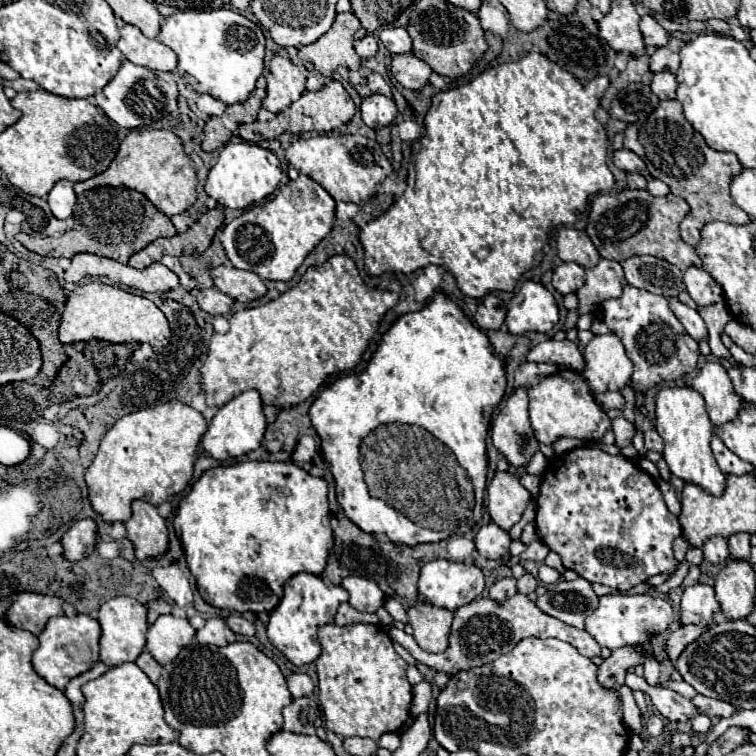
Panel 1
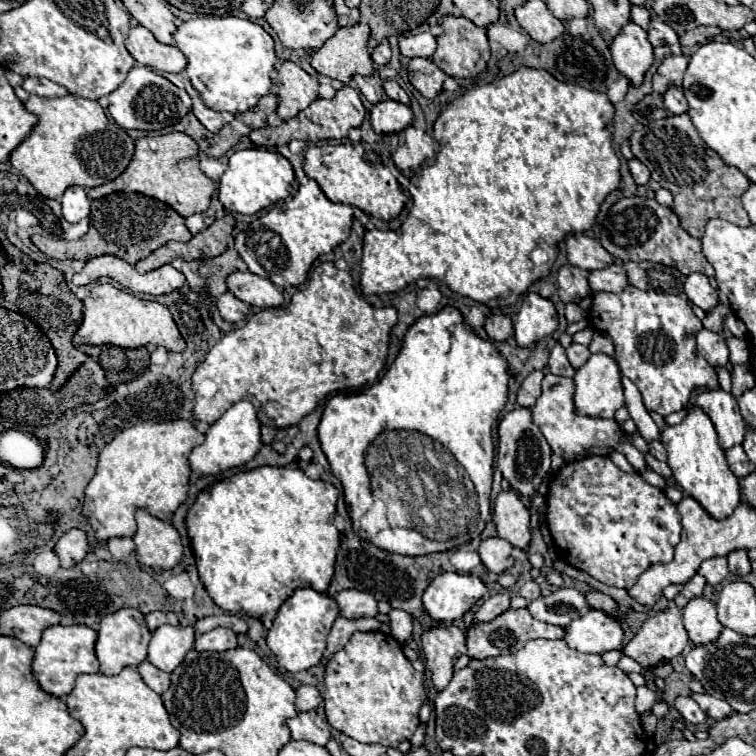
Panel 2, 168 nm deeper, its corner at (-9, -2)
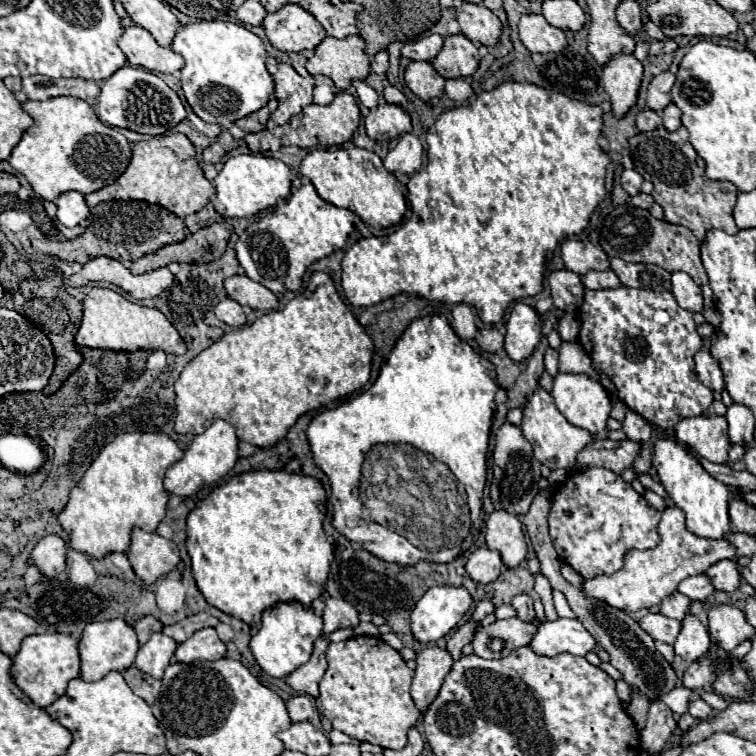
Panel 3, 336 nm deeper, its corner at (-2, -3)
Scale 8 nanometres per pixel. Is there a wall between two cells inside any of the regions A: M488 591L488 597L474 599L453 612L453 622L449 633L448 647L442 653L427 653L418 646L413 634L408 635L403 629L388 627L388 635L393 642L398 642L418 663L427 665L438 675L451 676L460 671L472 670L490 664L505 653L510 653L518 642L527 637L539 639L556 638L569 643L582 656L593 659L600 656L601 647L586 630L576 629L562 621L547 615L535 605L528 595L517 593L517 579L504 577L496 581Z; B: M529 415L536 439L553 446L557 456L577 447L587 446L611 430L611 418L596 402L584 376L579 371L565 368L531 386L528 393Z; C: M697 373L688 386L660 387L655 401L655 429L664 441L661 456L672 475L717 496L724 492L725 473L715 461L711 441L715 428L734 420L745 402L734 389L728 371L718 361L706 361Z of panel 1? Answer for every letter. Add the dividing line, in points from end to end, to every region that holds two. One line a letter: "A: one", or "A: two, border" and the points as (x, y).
A: two, border (516, 592), (503, 600), (491, 599), (489, 595)
B: two, border (589, 443), (585, 439), (578, 437), (561, 436), (553, 445)
C: two, border (690, 384), (704, 399), (705, 410), (709, 420), (715, 427)

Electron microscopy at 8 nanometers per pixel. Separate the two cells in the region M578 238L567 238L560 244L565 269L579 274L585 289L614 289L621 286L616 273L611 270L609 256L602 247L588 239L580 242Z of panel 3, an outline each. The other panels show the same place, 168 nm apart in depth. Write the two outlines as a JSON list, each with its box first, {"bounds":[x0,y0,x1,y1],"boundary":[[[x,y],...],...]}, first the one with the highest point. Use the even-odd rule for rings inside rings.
[{"bounds":[560,238,611,277],"boundary":[[[567,238],[560,244],[565,269],[579,274],[580,277],[587,274],[589,270],[611,269],[609,256],[604,253],[602,247],[592,244],[588,239],[580,242],[580,239],[582,238]]]},{"bounds":[581,269,621,290],"boundary":[[[611,269],[603,271],[589,270],[581,279],[585,289],[589,290],[614,289],[621,286],[618,276]]]}]

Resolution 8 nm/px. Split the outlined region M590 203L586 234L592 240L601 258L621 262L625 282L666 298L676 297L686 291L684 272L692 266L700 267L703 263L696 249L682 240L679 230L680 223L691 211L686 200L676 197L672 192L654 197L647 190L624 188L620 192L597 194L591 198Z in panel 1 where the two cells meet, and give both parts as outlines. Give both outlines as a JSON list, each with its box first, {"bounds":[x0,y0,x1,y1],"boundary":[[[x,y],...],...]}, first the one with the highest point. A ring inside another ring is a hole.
[{"bounds":[585,188,702,272],"boundary":[[[624,188],[620,192],[597,194],[591,198],[590,203],[588,224],[585,231],[601,258],[621,262],[628,257],[648,255],[664,259],[678,267],[682,272],[692,266],[702,266],[702,258],[698,256],[694,247],[682,240],[682,234],[679,230],[682,220],[690,214],[690,206],[686,203],[686,200],[676,197],[672,192],[661,197],[654,197],[647,190]]]},{"bounds":[621,255,686,298],"boundary":[[[648,255],[632,256],[621,261],[625,282],[650,293],[672,298],[686,291],[684,272],[672,263]]]}]

